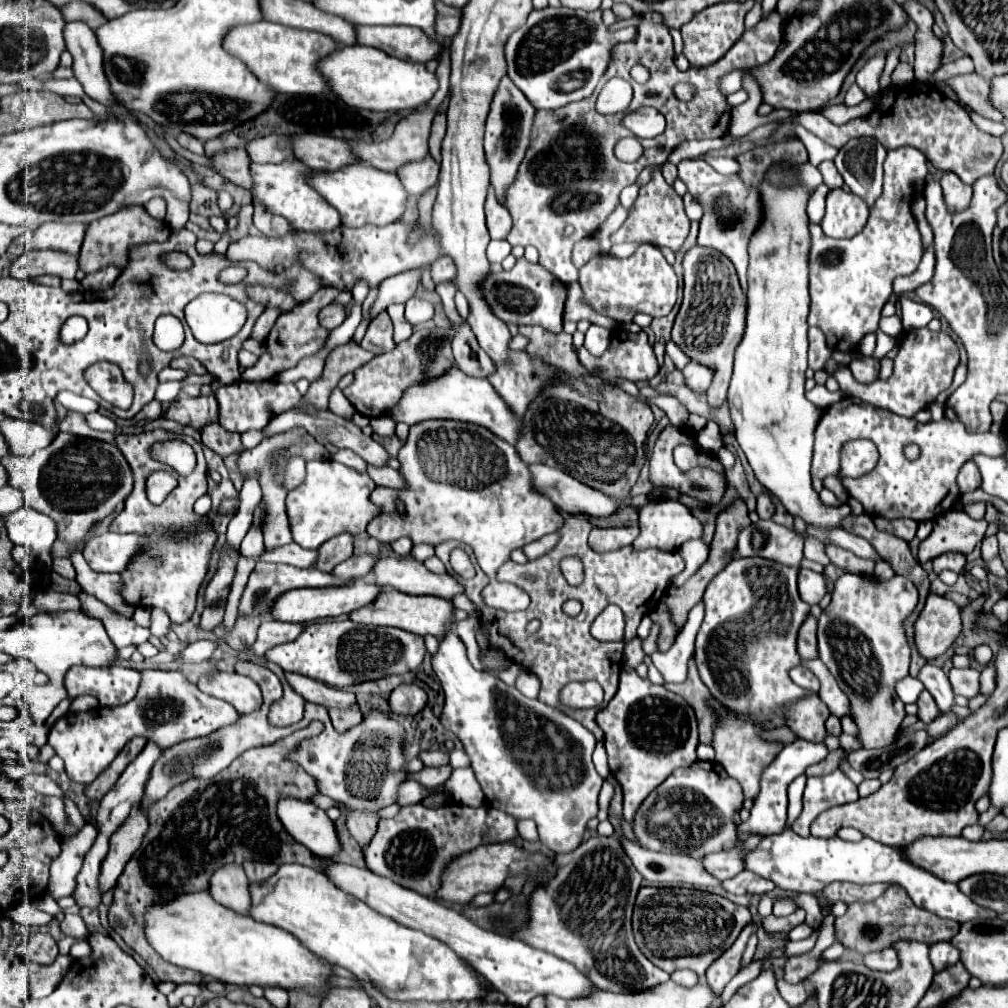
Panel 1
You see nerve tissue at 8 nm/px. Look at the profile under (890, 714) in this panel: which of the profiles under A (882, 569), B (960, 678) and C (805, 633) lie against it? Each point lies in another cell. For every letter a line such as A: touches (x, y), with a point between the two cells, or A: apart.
A: touches (880, 581)
B: apart
C: touches (816, 639)

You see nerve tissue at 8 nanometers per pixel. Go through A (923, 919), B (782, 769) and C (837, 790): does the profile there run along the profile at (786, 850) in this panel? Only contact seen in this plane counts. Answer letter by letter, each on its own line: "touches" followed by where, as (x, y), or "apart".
A: touches (922, 907)
B: touches (773, 833)
C: touches (799, 834)

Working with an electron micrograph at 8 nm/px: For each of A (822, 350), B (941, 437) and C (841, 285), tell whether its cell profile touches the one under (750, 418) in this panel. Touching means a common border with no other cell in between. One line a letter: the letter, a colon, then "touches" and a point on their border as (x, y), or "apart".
A: touches (808, 346)
B: touches (813, 444)
C: touches (808, 273)

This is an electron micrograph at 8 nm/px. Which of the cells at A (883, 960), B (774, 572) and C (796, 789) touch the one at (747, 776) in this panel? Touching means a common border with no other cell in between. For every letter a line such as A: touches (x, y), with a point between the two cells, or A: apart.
A: apart
B: touches (735, 714)
C: apart

